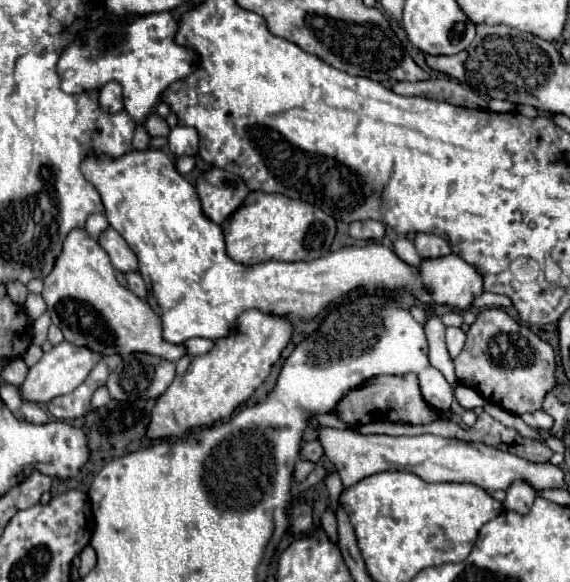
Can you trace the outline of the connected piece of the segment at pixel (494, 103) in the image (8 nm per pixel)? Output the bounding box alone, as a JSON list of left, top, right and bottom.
[488,99,516,113]

